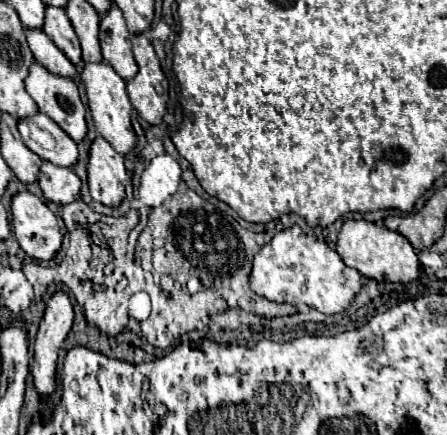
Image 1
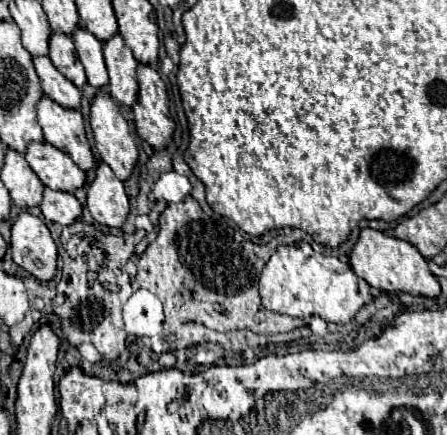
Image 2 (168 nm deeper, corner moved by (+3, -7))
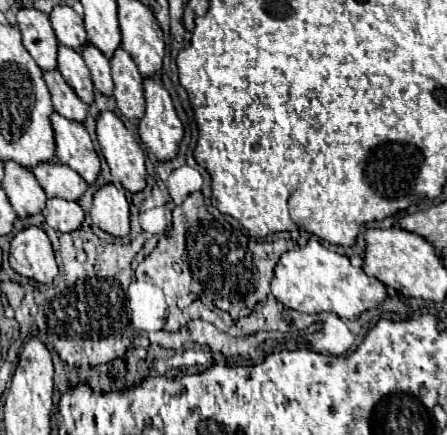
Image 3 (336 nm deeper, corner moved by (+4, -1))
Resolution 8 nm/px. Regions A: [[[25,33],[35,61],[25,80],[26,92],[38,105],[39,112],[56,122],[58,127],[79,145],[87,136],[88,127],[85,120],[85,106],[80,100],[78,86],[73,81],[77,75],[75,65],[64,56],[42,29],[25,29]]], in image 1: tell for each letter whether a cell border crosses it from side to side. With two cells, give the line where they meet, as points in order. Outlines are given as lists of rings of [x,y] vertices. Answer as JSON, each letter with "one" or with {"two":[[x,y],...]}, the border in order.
{"A":{"two":[[35,61],[56,75],[72,79]]}}

